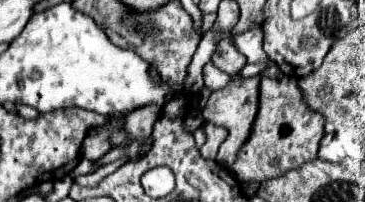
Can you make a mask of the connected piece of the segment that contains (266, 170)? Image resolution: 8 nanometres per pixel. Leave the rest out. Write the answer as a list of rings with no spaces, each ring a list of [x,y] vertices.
[[[260,77],[258,115],[250,131],[250,139],[240,147],[238,159],[230,167],[238,181],[268,181],[284,175],[292,167],[300,167],[318,155],[318,145],[324,137],[324,117],[304,103],[302,89],[296,79]]]

